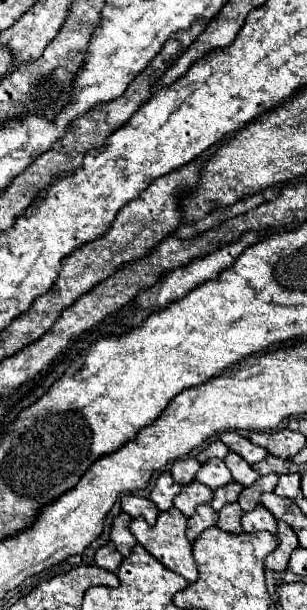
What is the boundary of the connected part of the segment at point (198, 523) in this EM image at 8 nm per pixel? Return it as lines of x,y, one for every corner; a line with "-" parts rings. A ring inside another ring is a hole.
200,505
196,509
196,513
188,519
186,537
190,541
196,541
202,535
202,531
208,529
208,527
212,527
212,525
216,525
216,521
218,521
218,513
210,505

